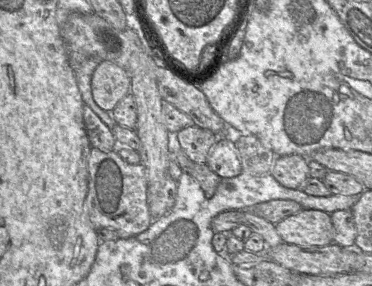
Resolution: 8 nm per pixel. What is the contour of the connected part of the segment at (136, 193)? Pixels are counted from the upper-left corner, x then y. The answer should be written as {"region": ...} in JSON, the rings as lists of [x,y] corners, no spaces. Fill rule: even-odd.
{"region":[[[91,147],[87,166],[85,209],[94,229],[113,229],[121,239],[146,231],[153,220],[147,203],[148,180],[145,166],[141,163],[127,163],[117,150],[103,152],[94,147]]]}

